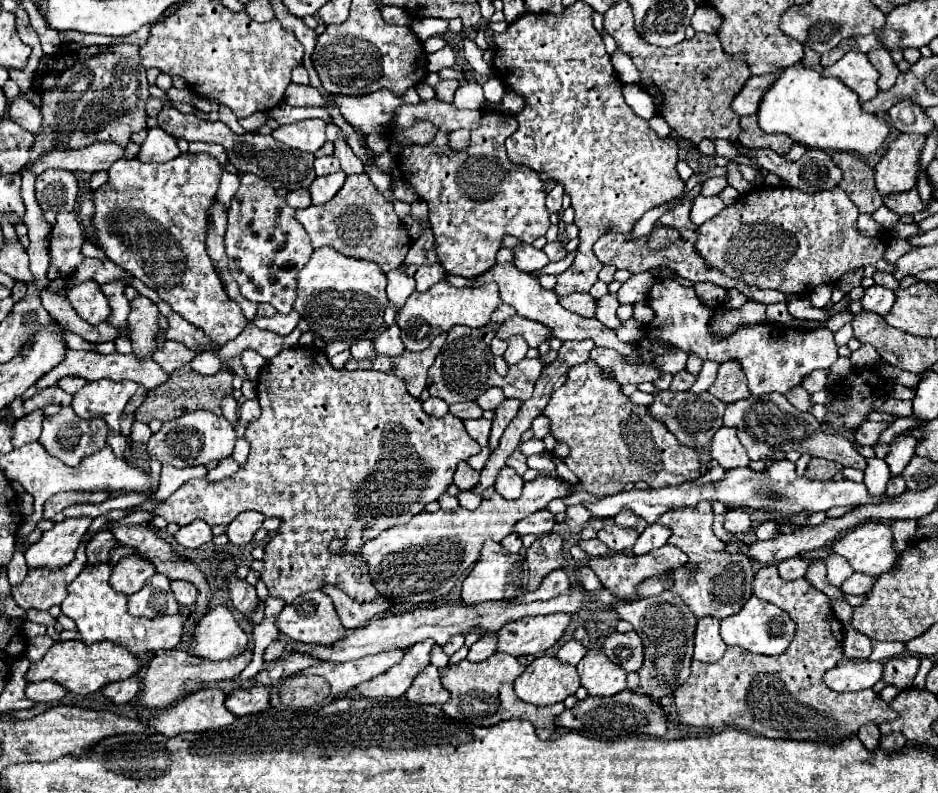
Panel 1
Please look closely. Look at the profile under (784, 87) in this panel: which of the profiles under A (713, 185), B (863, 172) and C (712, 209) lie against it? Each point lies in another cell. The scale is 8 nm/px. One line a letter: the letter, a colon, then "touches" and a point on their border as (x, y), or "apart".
A: apart
B: touches (849, 151)
C: apart

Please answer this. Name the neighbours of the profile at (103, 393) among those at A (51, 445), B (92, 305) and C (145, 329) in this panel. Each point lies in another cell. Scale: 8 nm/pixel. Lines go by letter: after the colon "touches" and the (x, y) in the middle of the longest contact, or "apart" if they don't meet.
A: touches (75, 412)
B: apart
C: apart

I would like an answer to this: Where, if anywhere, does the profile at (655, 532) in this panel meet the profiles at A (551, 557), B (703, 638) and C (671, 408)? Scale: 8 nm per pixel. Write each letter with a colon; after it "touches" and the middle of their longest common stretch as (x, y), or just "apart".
A: apart
B: apart
C: apart

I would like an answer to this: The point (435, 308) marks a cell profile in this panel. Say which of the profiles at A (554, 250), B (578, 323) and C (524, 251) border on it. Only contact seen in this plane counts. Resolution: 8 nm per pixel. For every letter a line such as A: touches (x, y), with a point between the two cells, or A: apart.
A: apart
B: touches (495, 284)
C: apart

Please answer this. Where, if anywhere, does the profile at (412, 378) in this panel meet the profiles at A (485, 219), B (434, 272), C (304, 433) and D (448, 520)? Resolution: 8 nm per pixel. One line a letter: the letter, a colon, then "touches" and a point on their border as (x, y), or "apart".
A: apart
B: apart
C: touches (388, 373)
D: apart

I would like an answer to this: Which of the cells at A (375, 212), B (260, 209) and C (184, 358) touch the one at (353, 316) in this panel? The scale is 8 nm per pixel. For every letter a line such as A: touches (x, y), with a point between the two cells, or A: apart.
A: touches (353, 257)
B: touches (296, 278)
C: apart

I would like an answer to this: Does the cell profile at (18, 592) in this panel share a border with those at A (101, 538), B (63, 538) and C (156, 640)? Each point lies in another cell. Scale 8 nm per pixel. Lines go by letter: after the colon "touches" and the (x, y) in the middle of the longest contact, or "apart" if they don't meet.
A: touches (85, 550)
B: touches (62, 566)
C: touches (70, 582)

